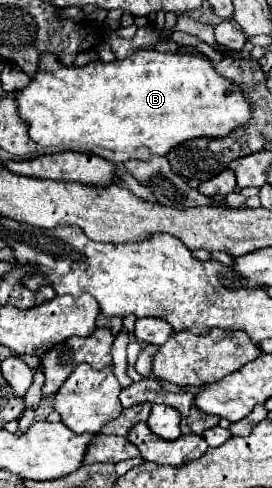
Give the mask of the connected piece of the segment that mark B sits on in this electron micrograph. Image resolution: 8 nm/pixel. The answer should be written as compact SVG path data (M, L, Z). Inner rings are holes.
M144 49L144 51L136 51L132 55L128 55L124 61L112 61L112 63L88 63L84 67L64 67L60 63L56 63L52 59L52 55L44 55L44 59L40 59L40 71L36 73L36 77L30 81L28 87L24 87L18 97L18 111L20 117L24 117L24 121L28 121L30 125L30 137L40 145L40 147L54 147L54 149L70 149L70 151L82 151L82 153L94 153L114 165L126 161L126 159L150 159L150 155L168 155L170 149L174 149L176 145L190 141L190 139L198 139L198 137L226 137L230 135L236 127L242 127L244 123L248 123L252 119L252 105L250 101L244 97L242 89L232 83L230 79L226 79L224 75L220 75L214 67L212 61L206 59L202 53L194 55L194 53L180 53L180 51L156 51L156 49Z

